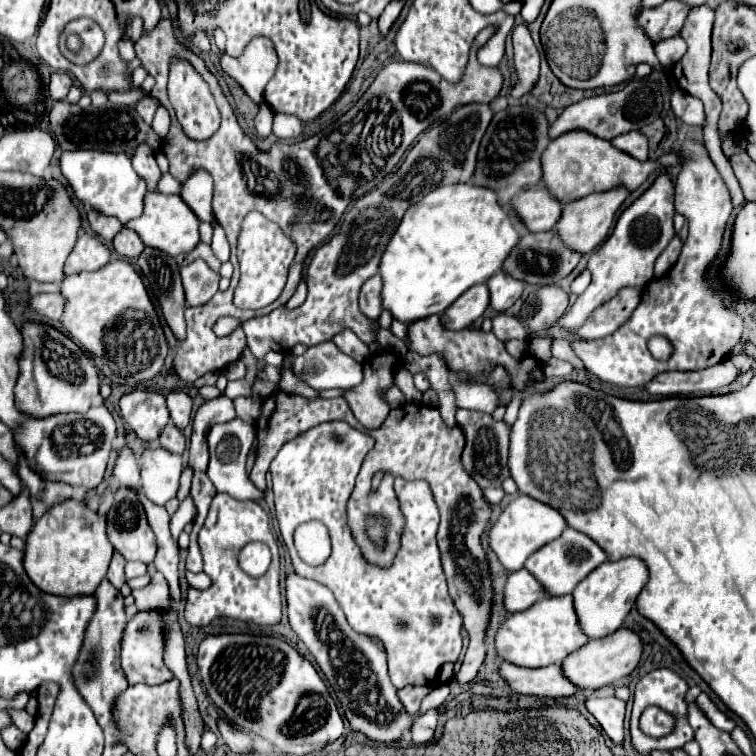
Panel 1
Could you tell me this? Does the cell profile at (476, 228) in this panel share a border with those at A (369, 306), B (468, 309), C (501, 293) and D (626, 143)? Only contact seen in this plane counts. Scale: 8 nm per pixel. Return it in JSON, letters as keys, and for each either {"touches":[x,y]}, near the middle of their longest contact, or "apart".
{"A":{"touches":[381,290]},"B":{"touches":[462,295]},"C":{"touches":[493,274]},"D":"apart"}

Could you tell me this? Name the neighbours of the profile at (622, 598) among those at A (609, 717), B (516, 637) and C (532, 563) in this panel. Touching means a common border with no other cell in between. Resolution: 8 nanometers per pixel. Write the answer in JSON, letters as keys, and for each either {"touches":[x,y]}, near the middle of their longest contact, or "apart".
{"A":"apart","B":{"touches":[578,619]},"C":{"touches":[587,575]}}

